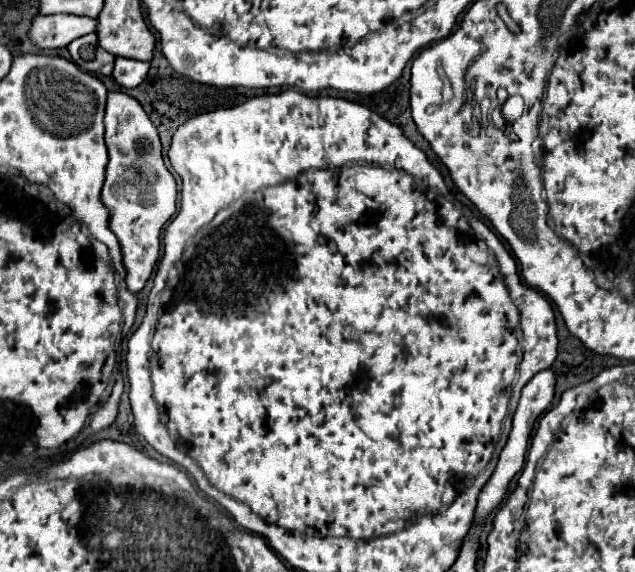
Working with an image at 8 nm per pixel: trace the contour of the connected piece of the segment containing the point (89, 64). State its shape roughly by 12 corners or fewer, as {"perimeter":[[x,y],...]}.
{"perimeter":[[85,34],[67,46],[73,62],[83,72],[109,76],[113,60]]}

